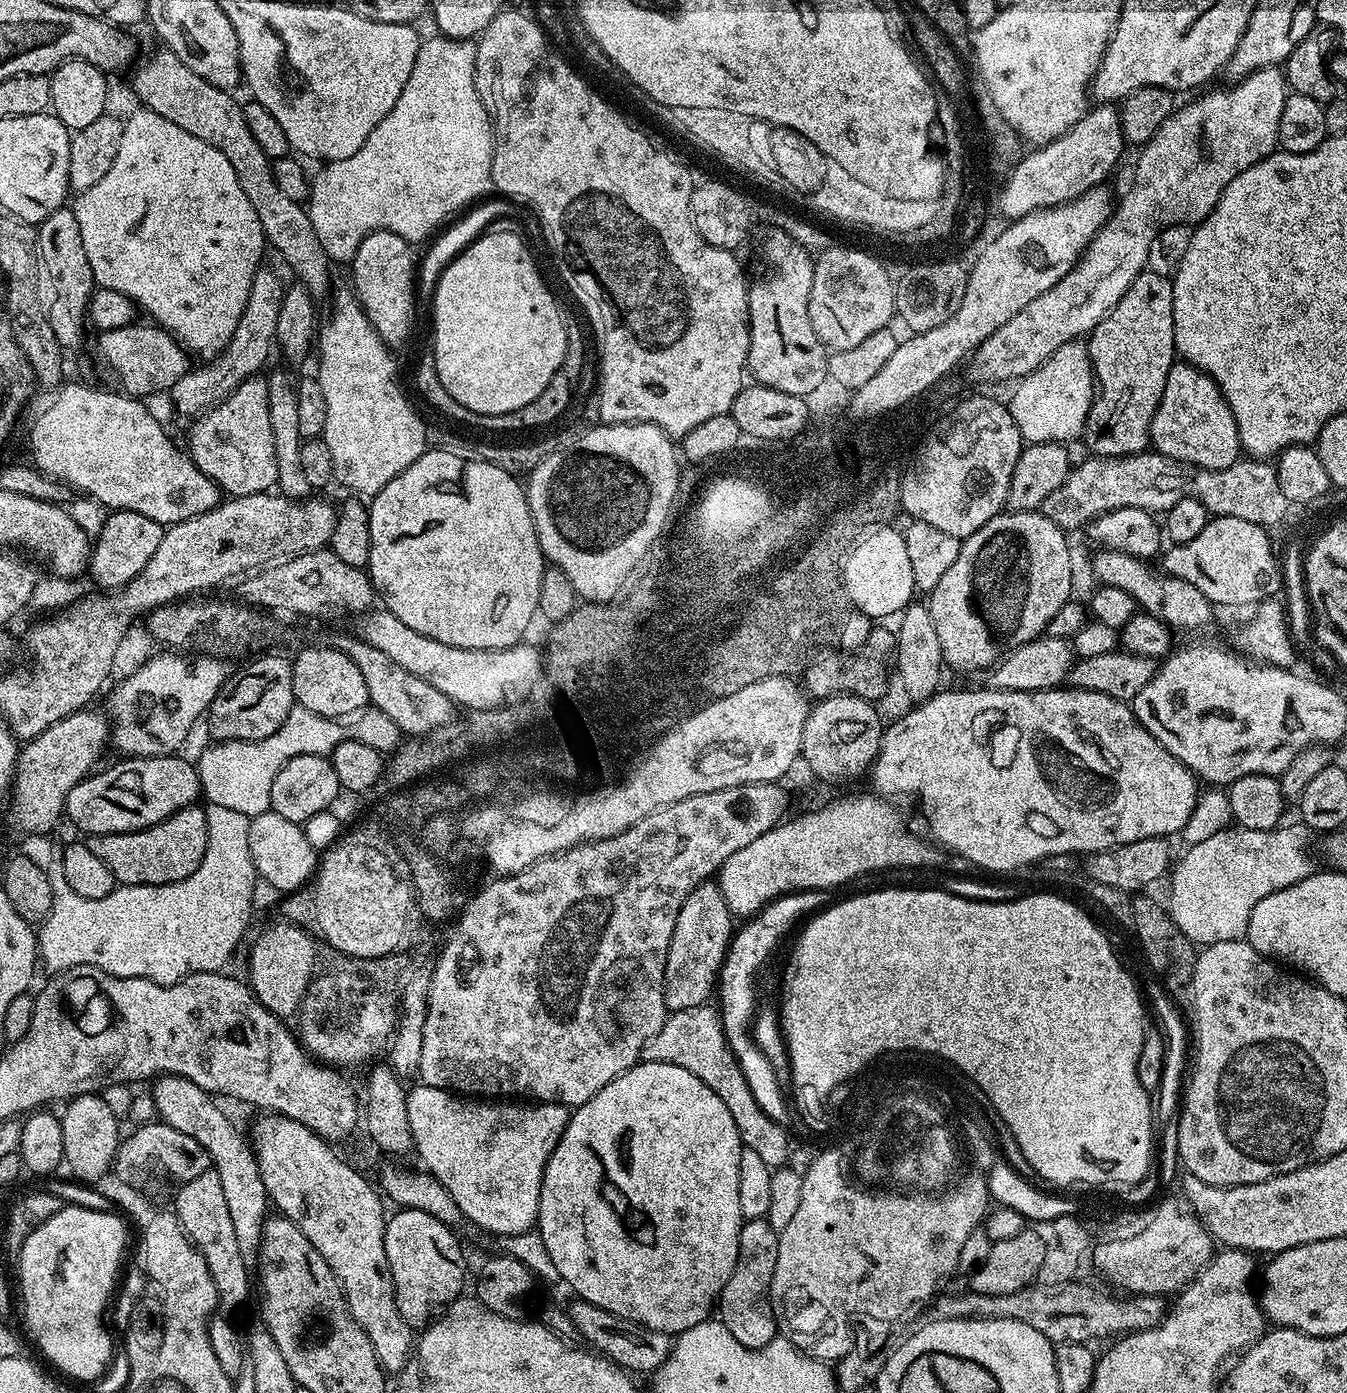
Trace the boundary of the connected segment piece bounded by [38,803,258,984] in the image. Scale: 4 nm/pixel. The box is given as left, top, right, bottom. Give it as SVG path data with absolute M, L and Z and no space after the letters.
M209 803L206 814L206 854L190 878L169 884L122 884L106 898L82 898L70 890L62 874L62 851L54 850L46 859L52 905L38 928L38 944L44 948L104 948L104 971L122 978L146 978L156 984L176 984L195 972L219 972L236 952L248 923L252 920L252 895L258 875L251 860L249 831L251 819L229 807Z

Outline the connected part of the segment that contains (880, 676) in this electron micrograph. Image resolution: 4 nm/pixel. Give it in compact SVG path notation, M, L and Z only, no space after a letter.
M874 626L862 646L855 649L852 653L837 652L838 654L834 654L835 652L828 652L811 664L802 673L802 687L809 697L816 700L835 695L852 695L862 697L864 700L878 702L888 688L888 666L890 670L890 661L895 651L895 645L895 633L890 628L888 630L880 628L880 626Z

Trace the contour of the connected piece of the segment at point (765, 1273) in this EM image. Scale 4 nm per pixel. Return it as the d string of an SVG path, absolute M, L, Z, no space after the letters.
M767 1219L745 1220L738 1238L738 1262L730 1282L720 1292L718 1318L734 1334L734 1339L747 1348L761 1348L777 1339L778 1329L772 1313L772 1301L768 1299L774 1278L774 1266L778 1266L779 1232L768 1225Z

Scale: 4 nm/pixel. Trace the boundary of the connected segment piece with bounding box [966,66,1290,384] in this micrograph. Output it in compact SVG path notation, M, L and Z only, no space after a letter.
M1273 66L1271 68L1259 68L1256 72L1250 73L1249 76L1239 77L1235 82L1232 82L1229 88L1220 88L1217 92L1208 92L1205 96L1190 101L1189 104L1181 103L1173 111L1172 116L1166 118L1166 122L1162 122L1162 126L1156 131L1152 141L1139 149L1140 157L1136 160L1136 173L1132 176L1132 189L1121 200L1119 197L1118 203L1112 209L1112 217L1097 230L1096 237L1084 249L1084 255L1076 261L1073 268L1058 283L1050 286L1050 290L1046 290L1046 294L1038 294L1038 298L1034 298L1034 302L1030 302L1030 306L1022 306L1022 310L1018 310L1018 314L1014 314L1014 318L1010 318L1010 322L998 326L998 330L994 330L994 334L990 334L990 338L986 338L976 347L975 352L972 353L966 364L969 374L980 384L1000 384L1003 380L1012 379L1012 381L1015 381L1017 378L1029 376L1035 368L1046 363L1062 345L1079 341L1091 334L1098 326L1098 322L1105 320L1110 314L1110 310L1114 310L1114 306L1118 306L1122 294L1126 294L1126 290L1130 290L1134 278L1138 278L1141 272L1149 267L1148 255L1152 252L1152 243L1155 242L1160 228L1168 228L1171 224L1189 224L1189 226L1199 224L1201 220L1206 219L1212 213L1213 206L1218 202L1218 198L1227 184L1234 182L1234 178L1238 178L1238 174L1242 174L1247 168L1257 164L1259 160L1265 160L1266 157L1277 151L1278 122L1282 122L1282 106L1289 94L1290 89L1283 71L1279 67Z

